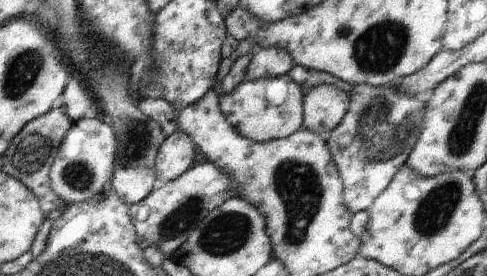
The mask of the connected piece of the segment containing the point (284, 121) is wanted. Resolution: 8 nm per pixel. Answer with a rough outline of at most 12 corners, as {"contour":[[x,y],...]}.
{"contour":[[268,79],[244,80],[219,105],[246,139],[287,138],[303,126],[303,93],[277,79],[287,99],[267,99]]}

